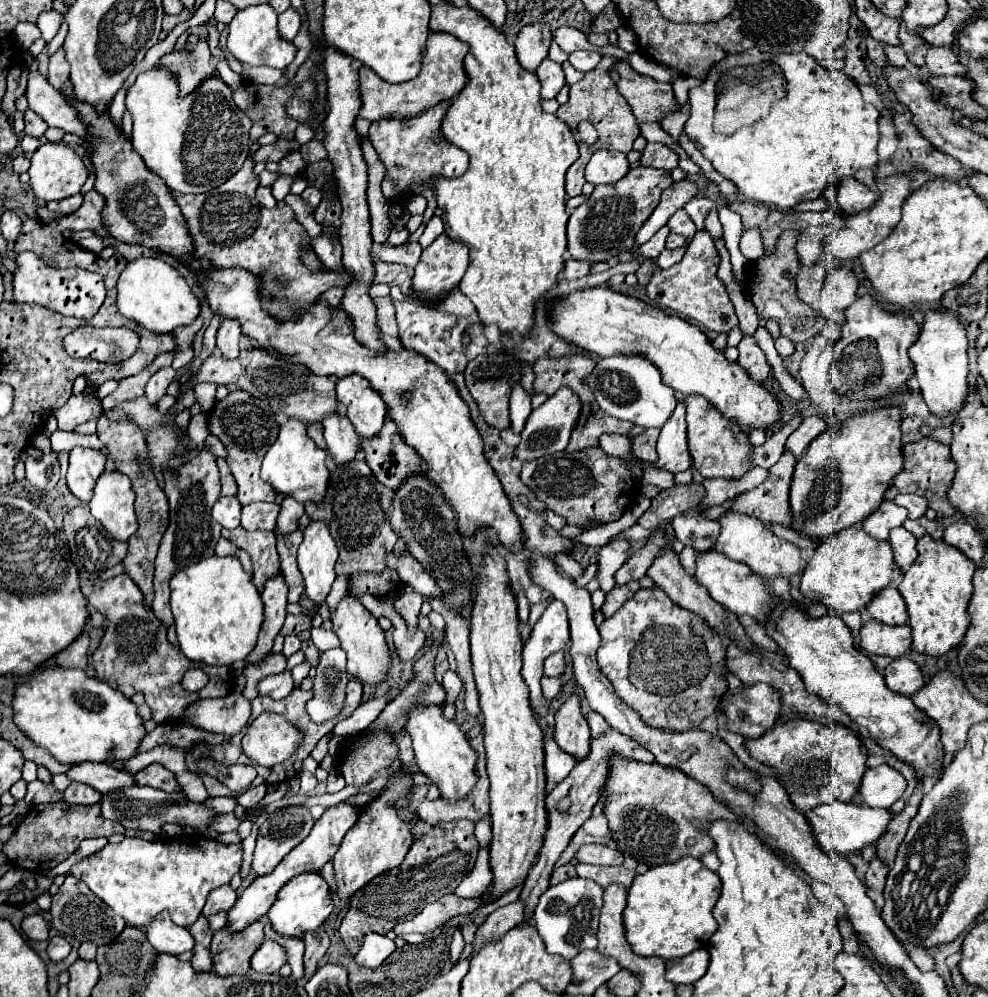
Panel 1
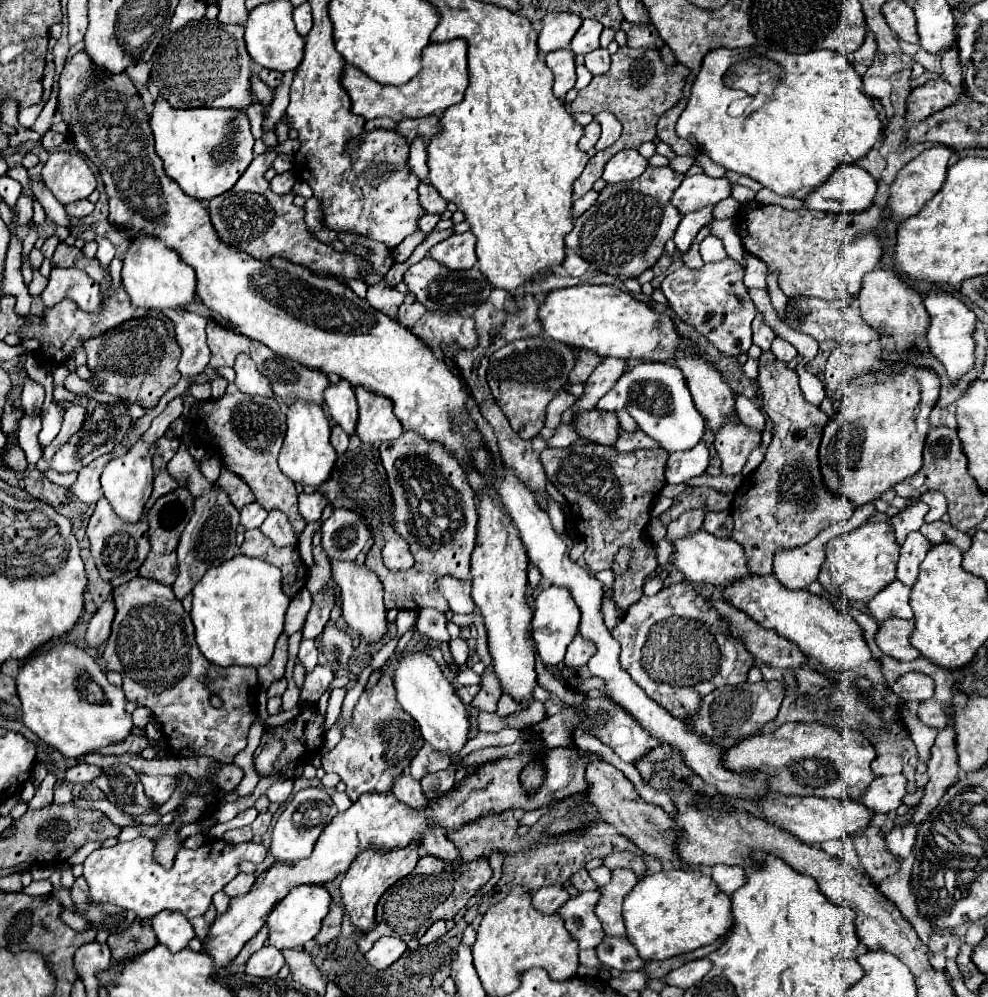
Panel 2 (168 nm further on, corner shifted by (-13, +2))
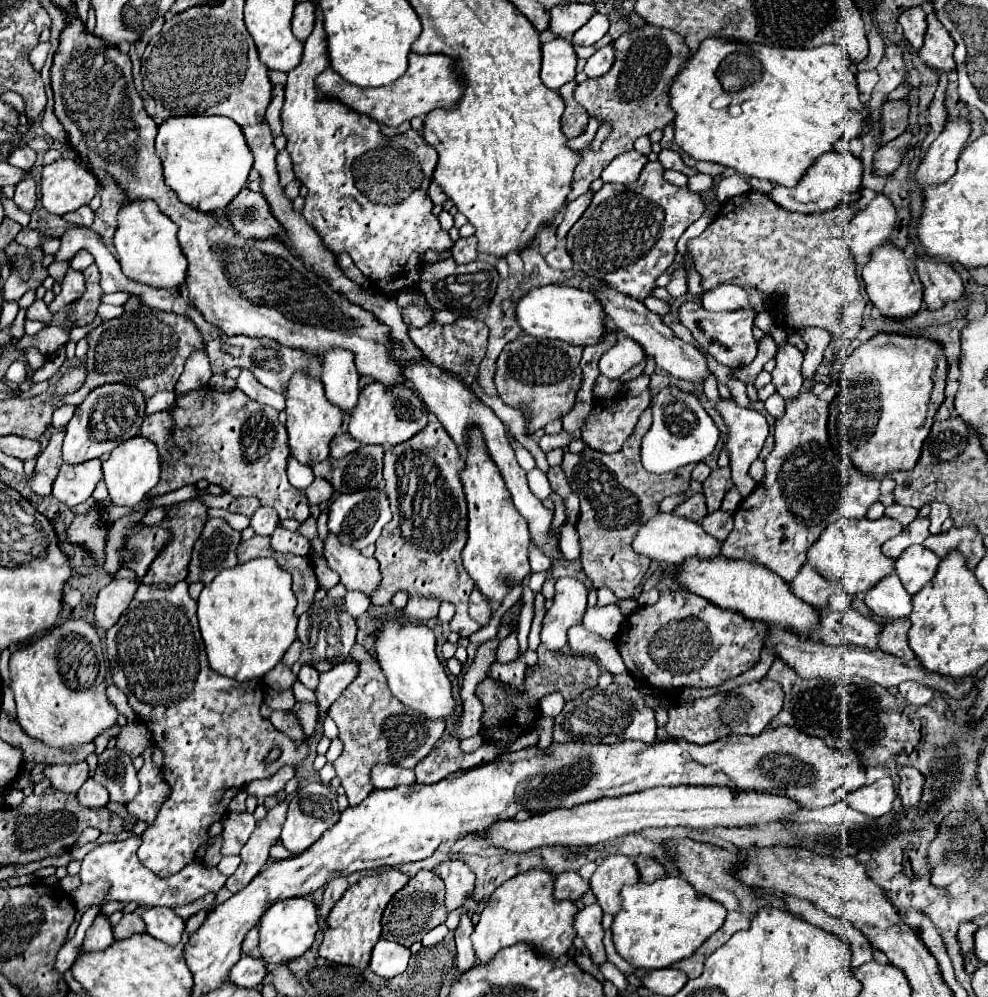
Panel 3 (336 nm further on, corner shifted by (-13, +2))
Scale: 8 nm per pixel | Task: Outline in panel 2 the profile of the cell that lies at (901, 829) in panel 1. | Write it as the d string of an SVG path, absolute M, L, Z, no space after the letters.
M948 723L944 731L938 733L934 747L930 749L932 757L928 761L928 785L924 789L924 797L916 809L916 813L906 813L902 817L896 817L896 823L908 823L908 821L922 821L942 799L948 785L954 783L958 775L958 763L956 763L956 731L954 725Z

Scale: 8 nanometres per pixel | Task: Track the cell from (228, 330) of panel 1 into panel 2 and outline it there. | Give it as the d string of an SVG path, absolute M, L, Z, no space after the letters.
M246 353L238 355L234 369L236 369L236 381L234 383L240 391L244 391L248 395L272 397L268 379L264 379L264 375L260 375L260 371L256 369L256 365L252 363L252 359Z

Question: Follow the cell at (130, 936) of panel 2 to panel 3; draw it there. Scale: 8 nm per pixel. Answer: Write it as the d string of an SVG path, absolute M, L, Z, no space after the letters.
M128 913L122 917L122 921L114 927L114 939L122 941L136 933L146 933L146 925L138 913Z

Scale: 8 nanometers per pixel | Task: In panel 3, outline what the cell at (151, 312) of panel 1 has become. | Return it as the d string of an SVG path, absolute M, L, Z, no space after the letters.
M154 201L126 203L118 213L118 229L114 235L114 247L124 275L136 283L146 283L156 289L180 289L186 279L188 263L180 251L176 231L178 227Z

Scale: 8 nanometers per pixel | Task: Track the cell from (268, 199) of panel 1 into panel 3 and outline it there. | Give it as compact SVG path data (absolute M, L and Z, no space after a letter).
M280 151L278 157L278 175L280 175L280 185L286 187L290 181L294 181L294 171L292 171L292 161L290 161L290 155L286 151Z

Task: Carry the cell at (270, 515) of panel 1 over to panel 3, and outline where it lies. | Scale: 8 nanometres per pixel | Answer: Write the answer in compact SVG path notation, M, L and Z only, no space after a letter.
M278 525L272 533L272 549L280 553L292 553L292 555L308 555L310 541L302 537L298 531L288 531L282 525Z

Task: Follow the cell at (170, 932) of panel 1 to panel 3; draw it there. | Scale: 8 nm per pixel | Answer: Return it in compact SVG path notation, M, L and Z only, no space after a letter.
M148 907L142 913L142 919L146 923L146 933L164 941L166 945L180 943L180 937L184 933L184 921L168 907Z

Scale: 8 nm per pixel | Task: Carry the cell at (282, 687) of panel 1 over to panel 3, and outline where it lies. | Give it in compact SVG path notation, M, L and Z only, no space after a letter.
M340 663L336 667L332 667L326 673L320 673L320 683L314 691L316 695L316 703L318 703L318 725L316 725L316 733L322 729L320 721L326 717L328 707L334 703L334 699L352 683L352 679L358 675L358 667L356 663Z

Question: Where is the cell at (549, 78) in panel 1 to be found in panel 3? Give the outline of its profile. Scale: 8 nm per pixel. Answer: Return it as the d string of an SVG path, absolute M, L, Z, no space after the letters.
M552 39L542 45L542 83L558 91L576 77L576 53L566 39Z

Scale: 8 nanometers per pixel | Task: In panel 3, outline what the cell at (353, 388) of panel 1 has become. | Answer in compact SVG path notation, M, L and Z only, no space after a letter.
M368 383L360 391L360 401L356 409L350 413L348 433L364 443L364 445L398 445L416 435L428 423L428 409L424 407L422 399L410 387L392 387L386 391L380 383Z

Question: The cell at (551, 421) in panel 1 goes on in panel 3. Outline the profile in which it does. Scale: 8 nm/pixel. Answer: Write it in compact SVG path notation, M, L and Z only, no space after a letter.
M620 335L616 345L602 355L598 369L600 369L600 375L618 379L628 369L638 365L644 357L646 355L644 355L644 349L640 347L640 343L636 343L634 339L630 339L626 335Z

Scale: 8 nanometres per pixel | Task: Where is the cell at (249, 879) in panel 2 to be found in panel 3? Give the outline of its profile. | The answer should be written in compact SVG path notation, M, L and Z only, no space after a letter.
M282 801L272 811L268 811L268 815L256 825L256 829L250 835L248 843L240 851L240 855L242 855L240 867L226 881L226 889L228 891L232 891L232 893L242 891L258 875L258 871L264 867L264 863L268 861L270 847L280 837L282 823L286 819L286 809L288 809L288 803Z

